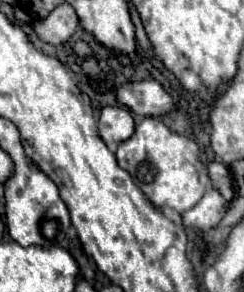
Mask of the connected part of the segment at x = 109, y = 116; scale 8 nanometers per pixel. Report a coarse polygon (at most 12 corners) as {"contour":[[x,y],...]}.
{"contour":[[105,107],[99,133],[105,143],[121,143],[135,131],[125,107]]}

